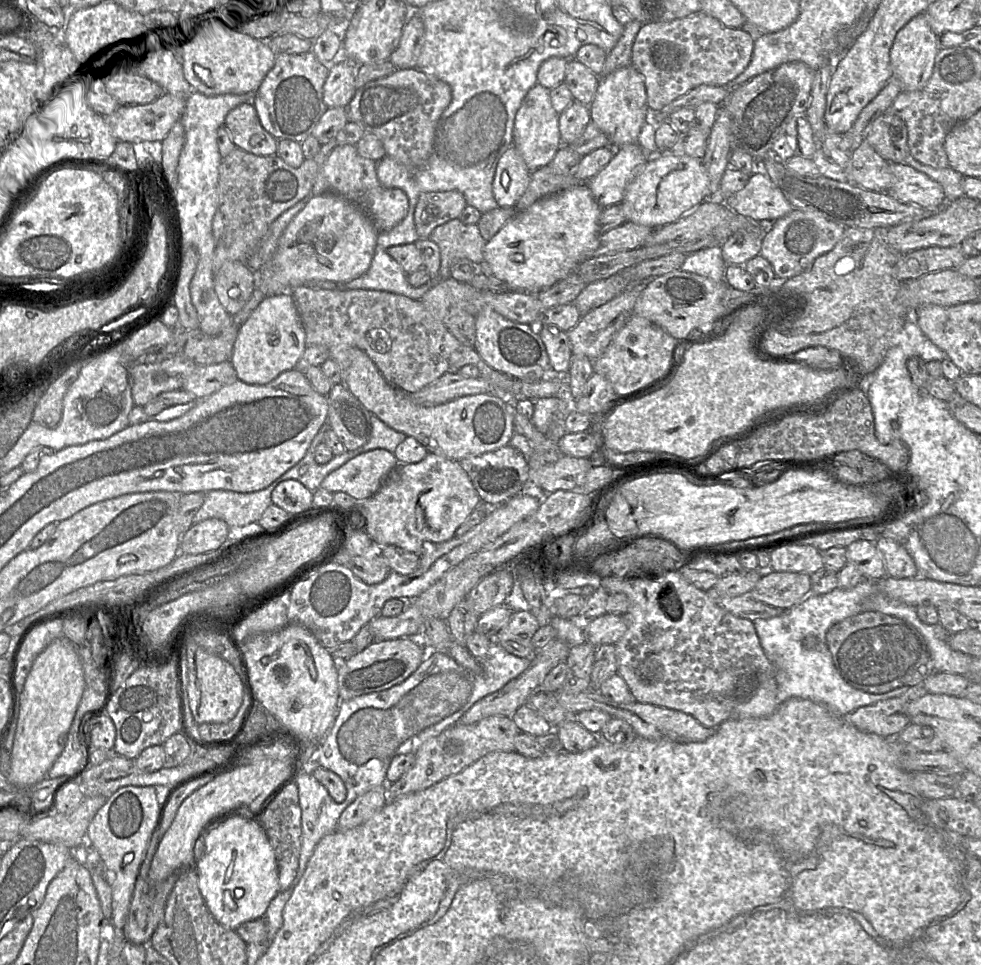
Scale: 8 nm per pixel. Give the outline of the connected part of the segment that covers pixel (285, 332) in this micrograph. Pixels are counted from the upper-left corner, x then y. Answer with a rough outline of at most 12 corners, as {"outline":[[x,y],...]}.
{"outline":[[291,293],[267,295],[239,327],[238,380],[265,385],[307,345]]}

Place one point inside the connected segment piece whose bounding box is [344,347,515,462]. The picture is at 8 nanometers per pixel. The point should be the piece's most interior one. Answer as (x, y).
(470, 425)

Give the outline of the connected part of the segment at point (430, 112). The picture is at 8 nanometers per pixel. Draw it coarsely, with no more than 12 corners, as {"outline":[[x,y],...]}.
{"outline":[[417,68],[357,89],[351,122],[386,156],[433,154],[451,87]]}

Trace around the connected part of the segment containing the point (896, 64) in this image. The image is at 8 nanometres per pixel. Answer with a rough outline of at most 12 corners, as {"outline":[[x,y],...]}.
{"outline":[[924,13],[897,33],[892,77],[904,91],[931,78],[939,36]]}

